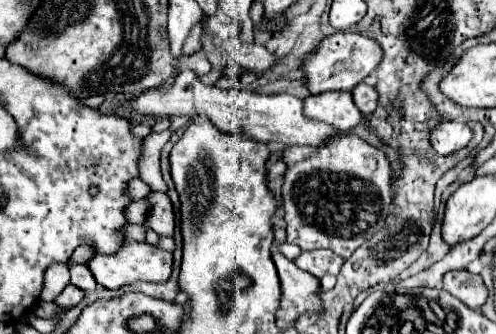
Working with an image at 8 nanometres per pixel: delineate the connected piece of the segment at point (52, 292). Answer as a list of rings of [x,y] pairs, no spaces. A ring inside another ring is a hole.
[[[54,263],[54,265],[48,267],[48,271],[46,271],[46,281],[44,281],[44,289],[42,289],[40,301],[56,301],[56,297],[60,295],[60,291],[62,291],[68,283],[70,283],[68,265]]]

